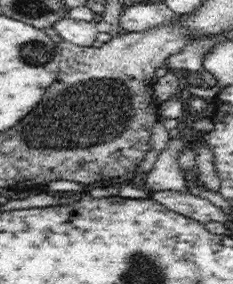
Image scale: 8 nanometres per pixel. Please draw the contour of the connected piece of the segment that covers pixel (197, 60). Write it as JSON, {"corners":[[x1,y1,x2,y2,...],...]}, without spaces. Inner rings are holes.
{"corners":[[215,38,193,40,187,43,179,53,173,53,171,57,167,57,164,65,171,70,182,69,199,74,203,66,203,59,211,51,213,45,215,45]]}

